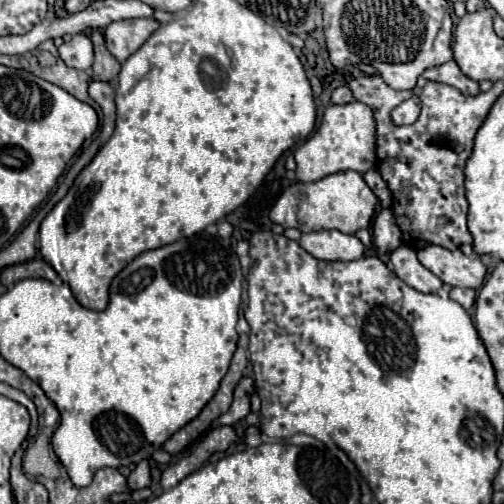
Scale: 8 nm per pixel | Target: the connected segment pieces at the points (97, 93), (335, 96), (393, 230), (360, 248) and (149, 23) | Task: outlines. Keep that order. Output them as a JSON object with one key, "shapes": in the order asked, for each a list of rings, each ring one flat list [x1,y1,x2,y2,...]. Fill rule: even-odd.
{"shapes":[[[91,82,89,96,103,110,103,126,101,126,99,142,105,144,109,140,109,136,113,134,113,128,115,128,115,98,113,98,113,88,107,82]],[[339,86,339,88,335,88,333,94,331,94,331,102,333,102,333,104,349,104,349,102,353,102,353,94,351,94,349,86]],[[382,209,373,218,373,244,379,254,391,254,401,246,401,230,395,224,391,209]],[[339,230,301,234,299,244,319,260,357,260,365,252,365,246,357,236,343,234]],[[137,18,137,20,121,20,113,22,105,28,105,46,119,60,125,62,133,52,141,48,141,44,159,28,153,18]]]}

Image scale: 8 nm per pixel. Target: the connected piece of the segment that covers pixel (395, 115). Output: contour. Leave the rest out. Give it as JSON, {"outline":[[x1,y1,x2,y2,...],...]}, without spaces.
{"outline":[[411,96,409,100,401,102,401,104,391,112,391,120,393,120,393,124,397,124,397,126,413,124,413,122,417,120,419,112,421,112,419,98,417,98,417,96]]}

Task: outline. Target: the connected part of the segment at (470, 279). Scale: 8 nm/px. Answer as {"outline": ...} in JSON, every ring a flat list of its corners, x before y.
{"outline":[[427,246,417,250,421,264,439,276,449,286,477,290,485,282,487,268,481,258,465,256,461,250,447,250,441,246]]}

